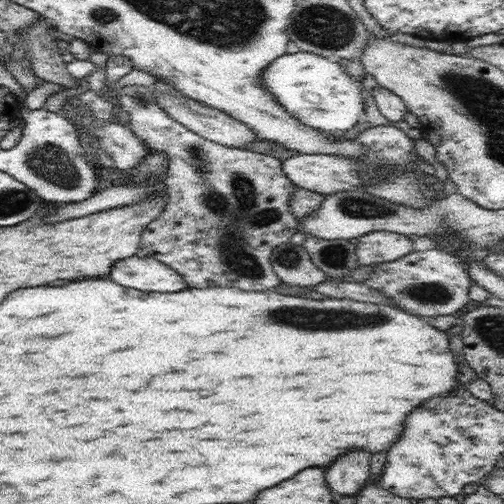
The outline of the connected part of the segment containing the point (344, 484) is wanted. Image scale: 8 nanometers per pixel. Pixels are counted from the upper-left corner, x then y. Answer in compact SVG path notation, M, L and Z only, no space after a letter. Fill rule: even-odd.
M352 450L336 458L332 466L326 470L328 486L332 488L332 494L337 498L356 496L362 491L368 478L370 478L370 452L364 450Z

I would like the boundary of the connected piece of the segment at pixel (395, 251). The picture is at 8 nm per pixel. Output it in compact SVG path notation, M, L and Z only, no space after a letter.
M374 231L362 235L357 244L358 266L389 263L412 252L414 238L390 231Z

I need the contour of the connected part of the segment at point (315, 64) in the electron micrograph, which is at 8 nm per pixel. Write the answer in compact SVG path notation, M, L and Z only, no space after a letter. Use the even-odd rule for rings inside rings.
M305 51L292 55L284 54L264 69L261 82L288 115L306 127L318 129L322 133L349 131L364 119L362 83L354 80L340 61L330 61Z

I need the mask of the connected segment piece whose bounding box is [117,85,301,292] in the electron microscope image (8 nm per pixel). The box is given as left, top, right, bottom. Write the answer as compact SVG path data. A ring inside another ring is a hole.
M129 85L122 87L117 93L118 108L125 110L130 116L130 123L128 127L130 130L150 148L152 152L165 152L167 154L169 165L167 168L167 178L164 183L167 185L167 194L169 195L169 202L165 206L164 212L153 220L150 224L144 227L141 234L141 248L146 250L147 256L152 259L166 264L173 268L184 279L184 282L191 288L208 288L208 287L224 287L234 286L242 290L268 290L279 286L282 282L278 275L274 272L271 262L271 256L274 248L286 242L290 242L290 238L301 230L301 219L293 215L292 209L289 205L289 200L292 198L293 192L296 192L297 186L284 174L283 162L280 159L254 152L252 150L234 148L224 146L218 142L214 142L196 134L192 129L184 127L180 122L173 120L167 112L159 106L156 97L153 95L151 88L140 85ZM212 266L212 274L220 274L218 278L226 278L225 280L200 280L200 278L216 278L216 276L202 276L202 268Z

